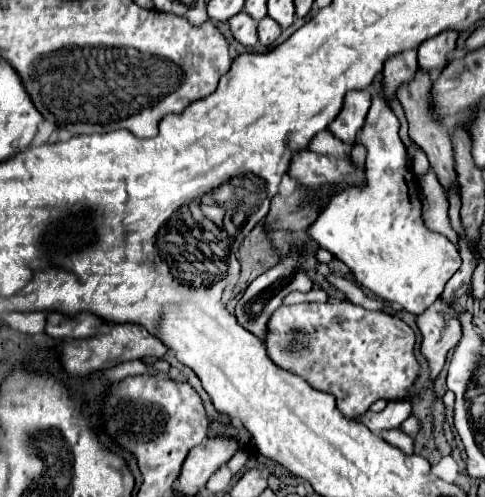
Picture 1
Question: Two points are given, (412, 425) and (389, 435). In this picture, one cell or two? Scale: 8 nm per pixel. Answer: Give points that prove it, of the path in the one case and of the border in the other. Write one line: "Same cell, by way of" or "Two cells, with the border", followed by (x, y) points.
Two cells, with the border (399, 428), (403, 432), (405, 432), (405, 434), (408, 434), (409, 436), (413, 437)

